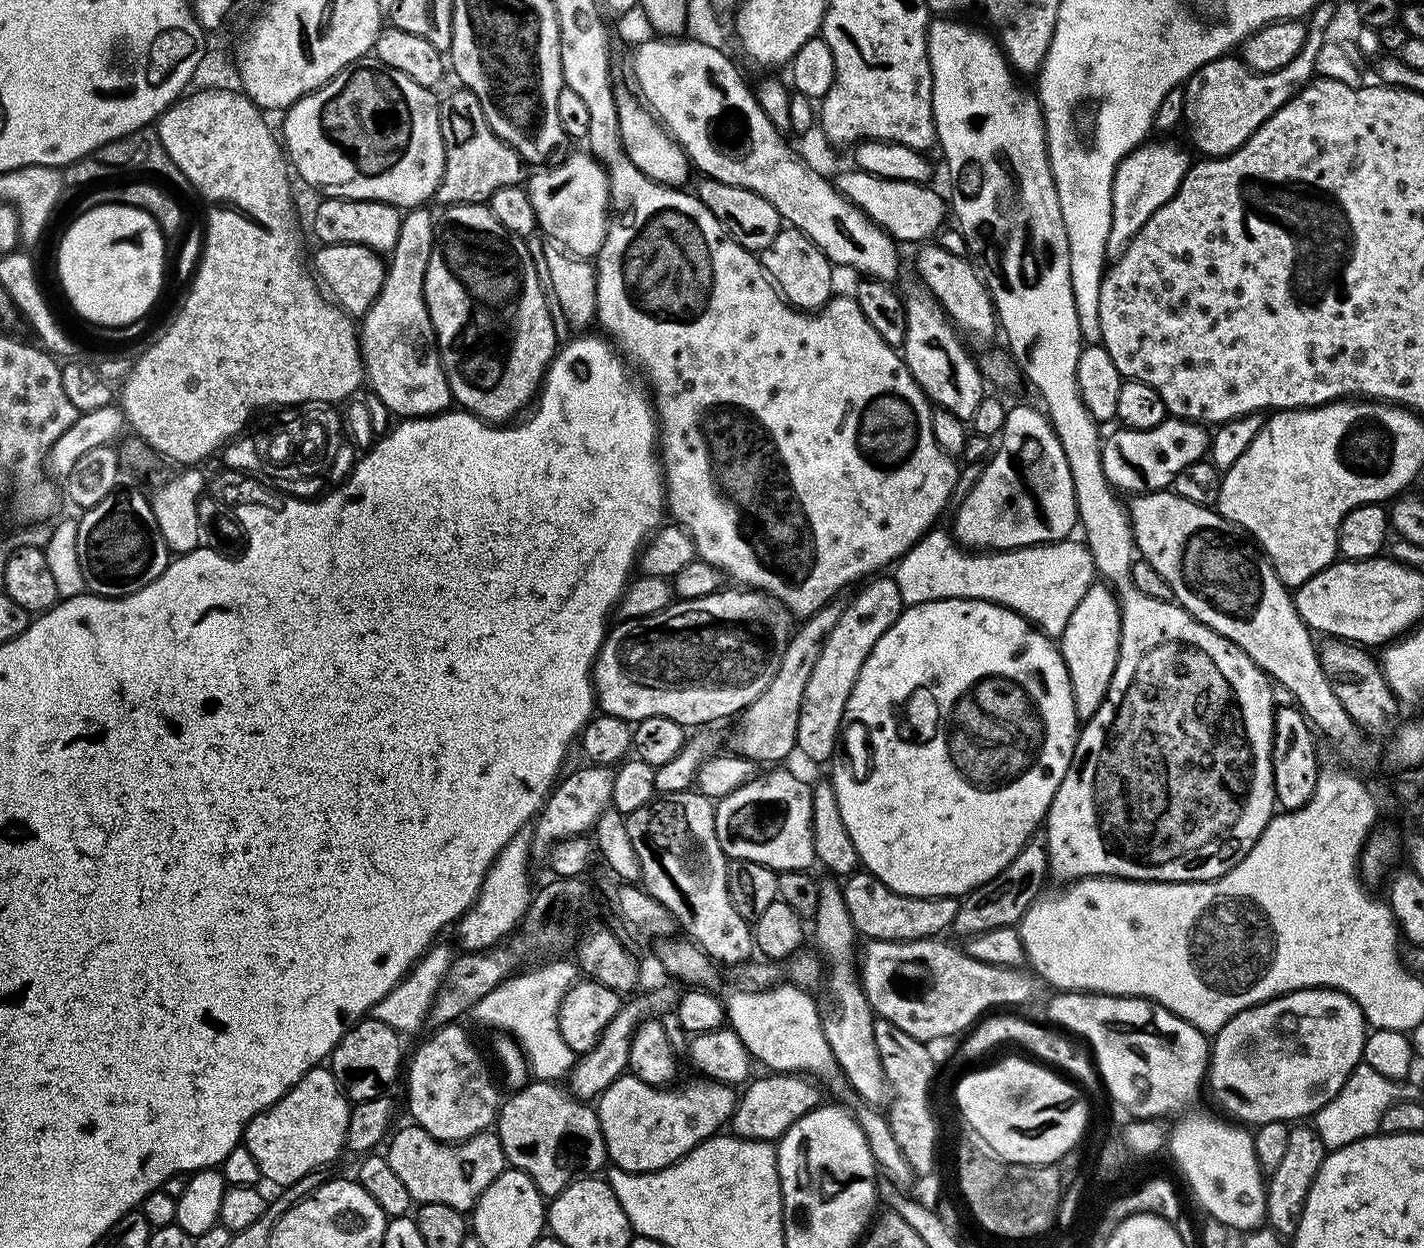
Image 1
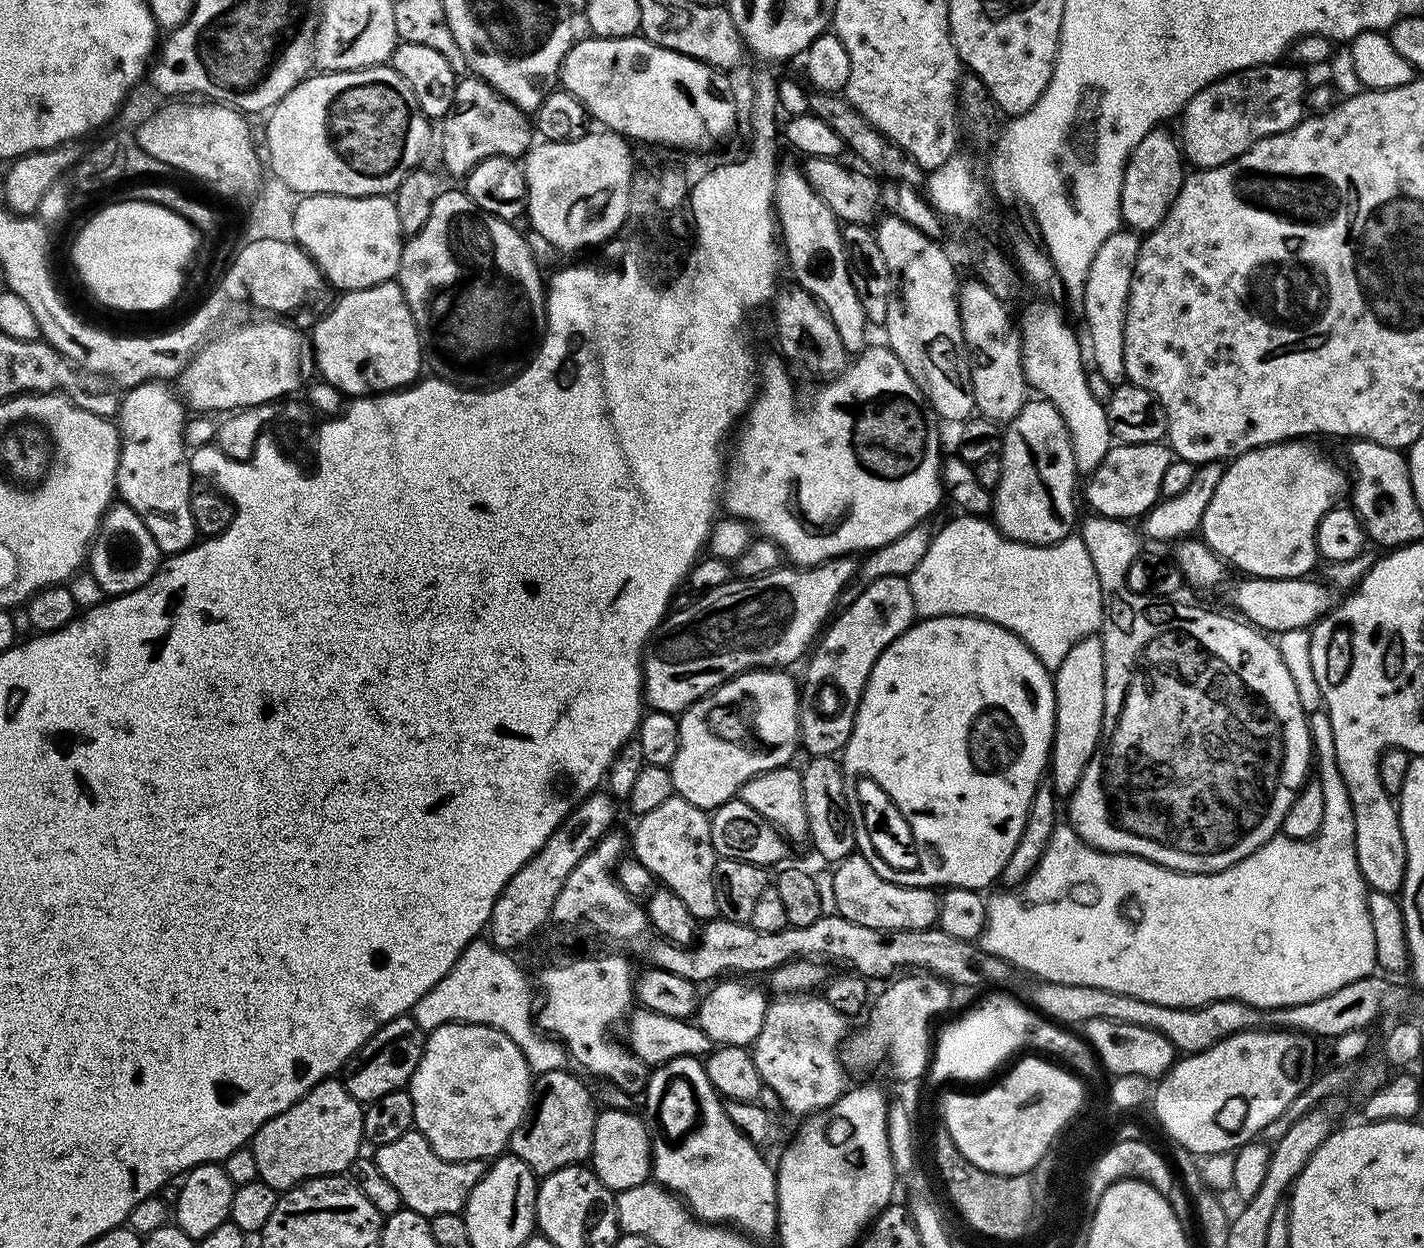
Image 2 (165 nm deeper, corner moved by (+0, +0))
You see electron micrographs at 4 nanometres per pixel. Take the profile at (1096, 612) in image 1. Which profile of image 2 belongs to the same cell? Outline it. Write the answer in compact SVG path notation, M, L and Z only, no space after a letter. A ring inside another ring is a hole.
M1099 635L1087 636L1066 654L1062 666L1054 669L1054 702L1056 703L1056 725L1052 739L1050 757L1050 779L1057 797L1071 797L1078 786L1090 758L1100 745L1102 718L1104 717L1104 641Z

